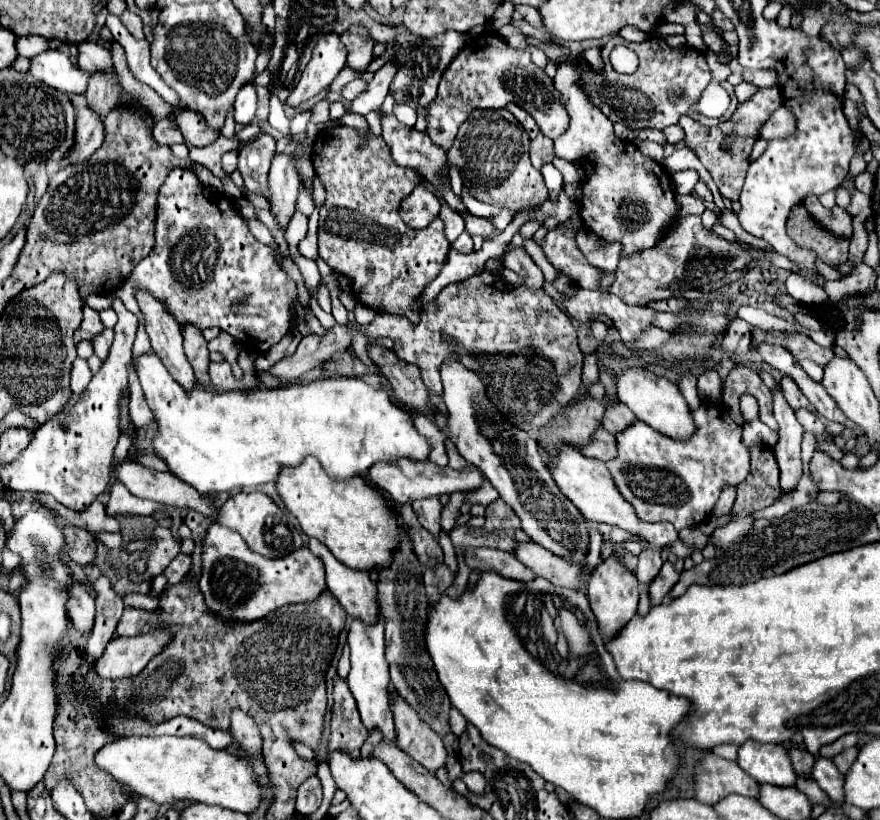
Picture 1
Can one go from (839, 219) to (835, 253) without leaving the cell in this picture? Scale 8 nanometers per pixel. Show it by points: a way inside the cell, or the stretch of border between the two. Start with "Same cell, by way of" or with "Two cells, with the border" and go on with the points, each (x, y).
Two cells, with the border (803, 203), (825, 228), (832, 229), (836, 235), (846, 236), (850, 239)

